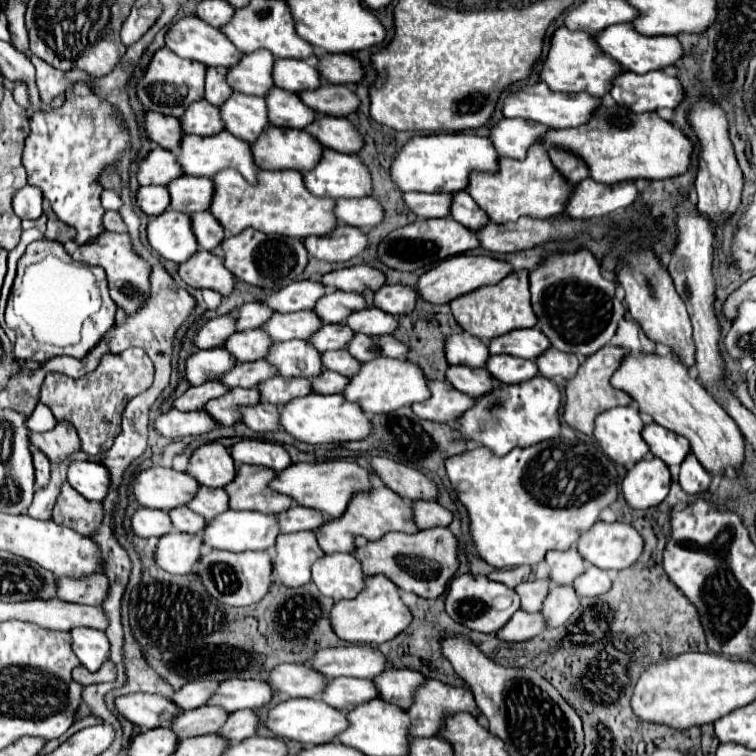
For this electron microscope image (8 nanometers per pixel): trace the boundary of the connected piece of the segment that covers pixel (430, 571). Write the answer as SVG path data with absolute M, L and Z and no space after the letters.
M448 528L420 530L418 534L390 532L378 542L366 542L356 548L354 556L362 560L362 570L366 576L384 574L398 588L414 592L422 598L438 598L446 590L448 582L458 570L458 540Z

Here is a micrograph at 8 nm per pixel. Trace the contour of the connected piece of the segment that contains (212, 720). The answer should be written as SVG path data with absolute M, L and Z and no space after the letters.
M202 706L196 710L188 710L184 714L180 714L170 728L182 736L182 738L194 738L194 736L204 736L204 734L214 734L218 732L226 718L228 718L228 710L224 710L222 706Z

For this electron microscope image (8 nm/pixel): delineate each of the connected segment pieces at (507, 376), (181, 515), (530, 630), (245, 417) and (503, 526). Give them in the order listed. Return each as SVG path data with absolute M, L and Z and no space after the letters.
M510 354L490 356L486 370L504 384L520 384L538 374L538 366L534 360L524 360Z
M178 506L174 510L170 510L170 518L172 518L172 526L178 532L190 532L190 534L202 534L206 528L206 520L192 512L188 506Z
M520 608L510 618L510 622L498 632L498 636L506 642L524 642L538 636L544 628L546 628L546 618L542 616L542 612L526 612Z
M258 404L258 406L250 406L250 408L242 408L242 422L256 430L256 432L276 432L280 430L280 422L278 422L278 406L274 404Z
M554 438L550 442L542 442L542 444L534 444L530 448L514 448L510 454L506 456L496 456L492 454L488 448L476 448L476 450L468 450L464 454L458 454L454 458L446 460L446 470L448 470L448 478L452 482L452 488L458 496L458 500L466 506L468 516L470 516L470 532L472 532L472 540L480 552L480 556L494 568L510 568L510 566L534 566L538 562L544 560L548 550L568 550L570 546L576 544L576 540L580 538L582 532L586 532L596 520L598 514L608 508L610 504L614 504L618 500L618 472L616 472L616 464L600 450L600 446L590 440L590 438L574 438L574 440L562 440L562 438Z

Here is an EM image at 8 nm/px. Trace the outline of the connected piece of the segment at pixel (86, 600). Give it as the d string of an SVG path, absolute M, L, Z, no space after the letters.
M94 576L94 578L58 578L58 592L56 596L66 602L76 604L90 604L90 606L102 606L106 600L106 592L110 590L106 576Z

